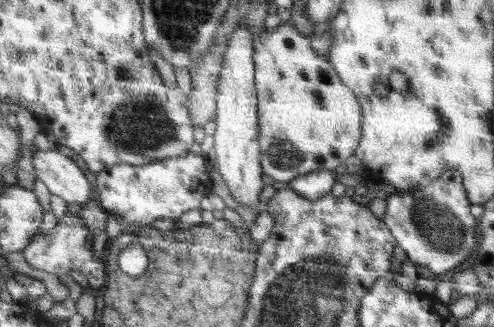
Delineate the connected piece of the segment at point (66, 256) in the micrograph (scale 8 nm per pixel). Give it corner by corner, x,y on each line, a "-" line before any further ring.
68,212
59,219
54,229
34,235
22,252
27,264
31,264
33,268
45,270
57,277
67,276
72,270
77,270
87,278
90,288
98,290
105,284
105,268
103,262
93,256
91,242
93,236
80,214
72,215

